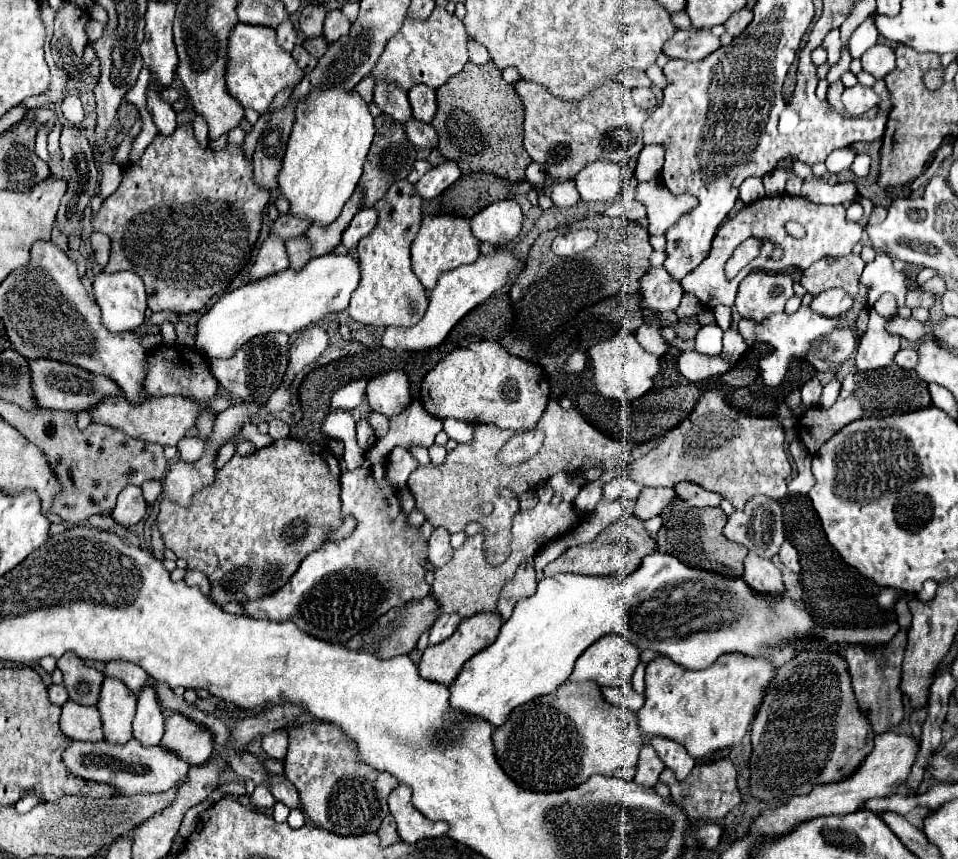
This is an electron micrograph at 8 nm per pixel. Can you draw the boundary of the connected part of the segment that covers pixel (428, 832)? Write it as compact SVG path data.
M399 785L389 795L389 809L397 821L397 833L407 843L417 843L427 837L443 837L449 829L445 821L431 821L411 805L411 789Z

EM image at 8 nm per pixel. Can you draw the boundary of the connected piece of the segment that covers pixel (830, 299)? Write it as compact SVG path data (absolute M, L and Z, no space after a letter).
M835 287L829 291L823 291L811 303L813 311L827 317L841 317L851 309L851 305L853 305L853 297L849 297L845 291L835 289Z

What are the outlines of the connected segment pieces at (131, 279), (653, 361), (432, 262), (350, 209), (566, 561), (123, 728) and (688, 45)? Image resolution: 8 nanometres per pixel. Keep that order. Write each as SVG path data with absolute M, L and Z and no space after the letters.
M119 271L119 273L99 273L93 283L95 301L101 309L101 321L111 333L125 333L135 331L145 321L147 309L147 293L143 281L133 271Z
M619 331L611 339L593 345L589 349L589 357L593 363L593 379L597 391L611 399L639 399L653 387L653 377L659 371L659 359L637 343L633 331Z
M433 215L433 217L423 217L421 229L411 243L411 261L413 261L413 271L423 283L425 289L433 289L437 279L445 273L451 271L459 265L473 263L479 257L479 241L473 237L469 219L463 217L449 217L449 215Z
M355 189L355 193L351 195L351 199L345 203L341 215L327 227L319 227L319 225L311 225L305 235L307 239L311 241L311 251L313 251L313 257L317 255L325 255L325 253L331 253L337 249L339 241L341 241L341 235L343 231L349 227L353 215L361 209L361 197L363 197L363 191L361 189Z
M635 515L629 519L619 519L615 523L611 523L609 527L605 527L593 541L583 543L579 547L571 547L567 549L563 555L559 555L555 561L551 561L543 573L545 577L551 577L555 573L581 573L581 575L617 575L617 573L625 573L631 575L639 565L641 559L649 553L657 551L657 543L655 539L647 533L643 519L637 519Z
M105 677L97 703L103 721L105 741L111 745L123 745L133 737L131 721L135 717L137 697L135 693L129 693L125 689L127 687L119 679Z
M677 29L675 35L671 35L663 47L663 53L671 59L683 59L683 61L701 61L713 51L721 47L721 39L713 35L709 29L701 29L697 33L689 33L683 29Z

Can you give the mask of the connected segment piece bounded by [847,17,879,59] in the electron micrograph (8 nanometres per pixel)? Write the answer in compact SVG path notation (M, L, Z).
M865 19L849 37L847 41L847 51L851 57L859 59L869 47L873 47L877 43L877 27L873 25L873 19Z

